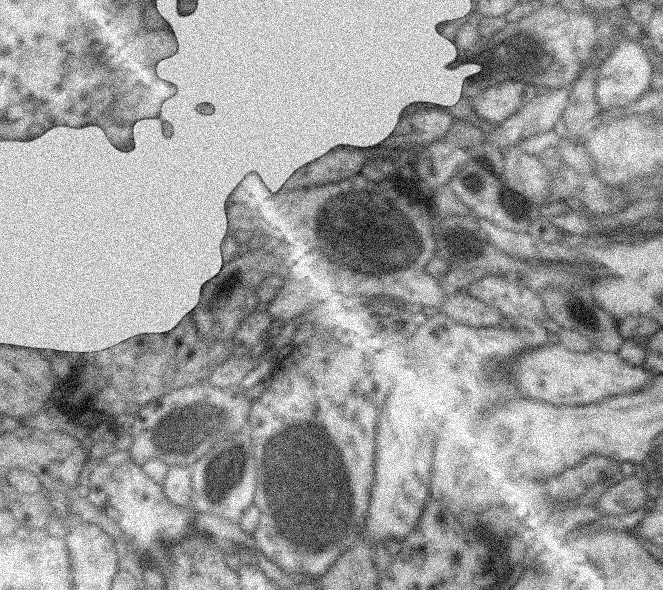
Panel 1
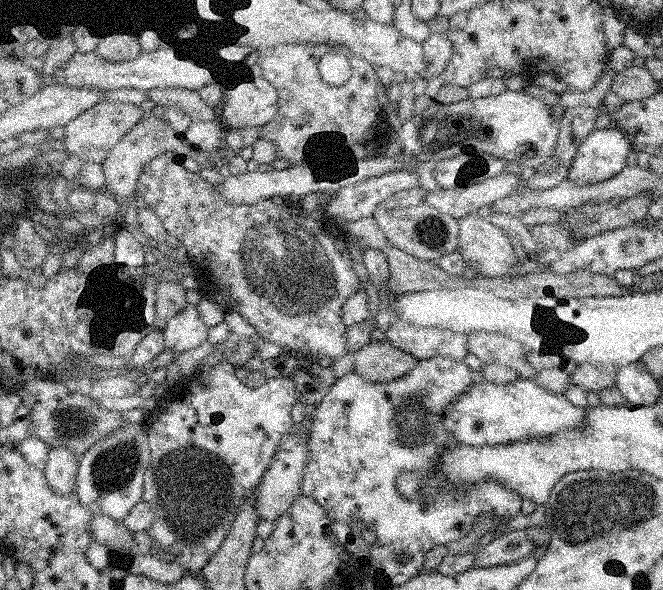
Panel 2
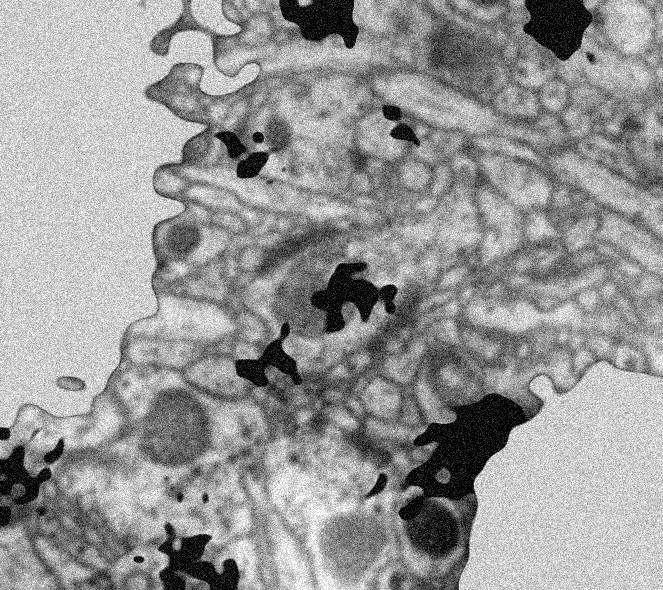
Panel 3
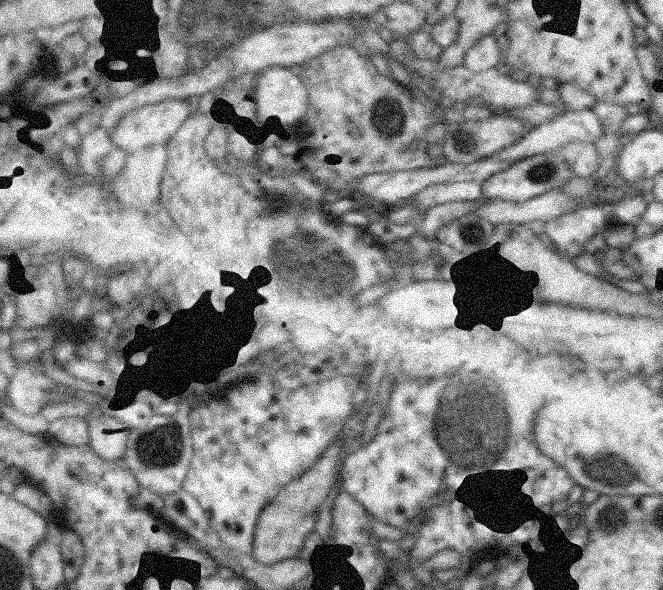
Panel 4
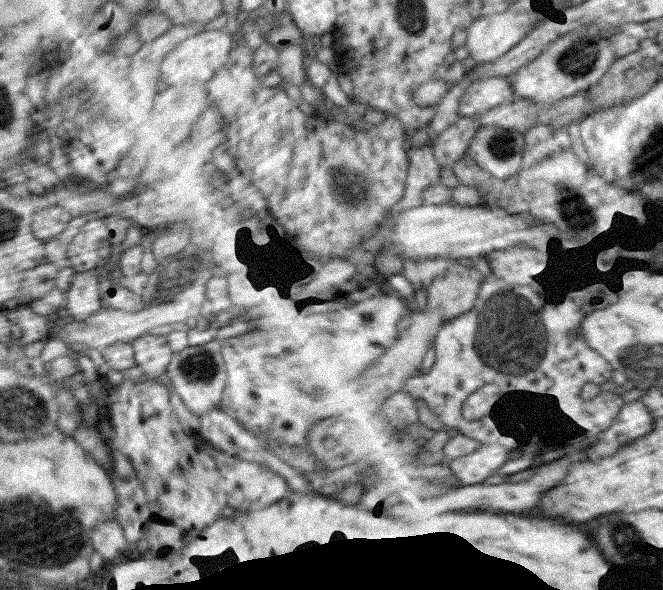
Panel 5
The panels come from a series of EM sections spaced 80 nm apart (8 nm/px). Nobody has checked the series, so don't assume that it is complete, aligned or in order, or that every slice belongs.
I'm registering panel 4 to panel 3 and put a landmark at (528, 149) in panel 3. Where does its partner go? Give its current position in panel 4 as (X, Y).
(141, 90)

